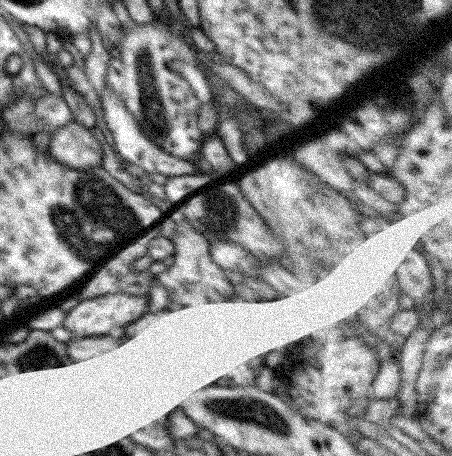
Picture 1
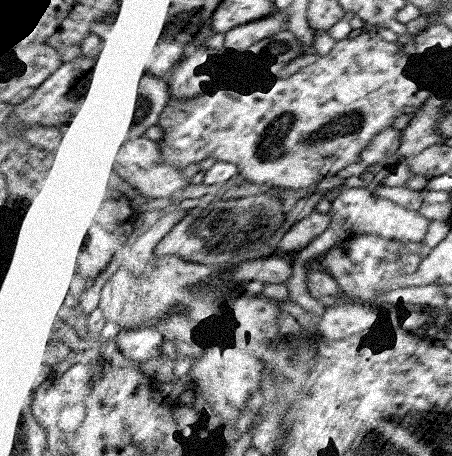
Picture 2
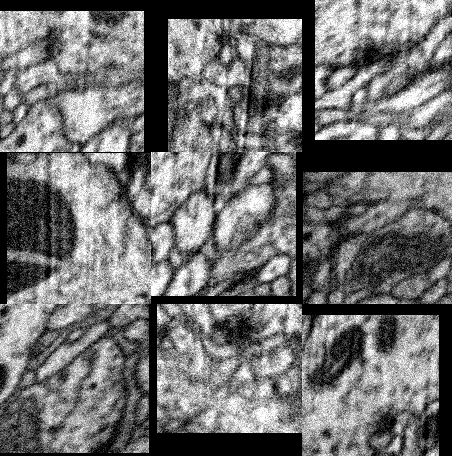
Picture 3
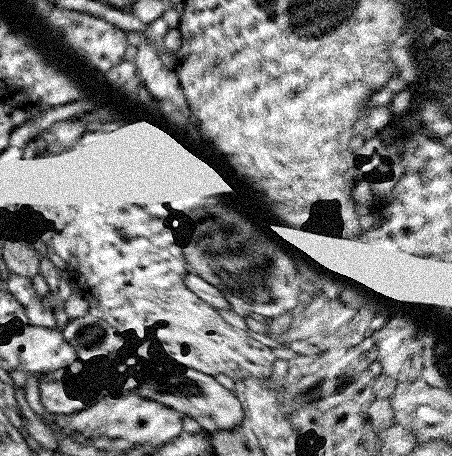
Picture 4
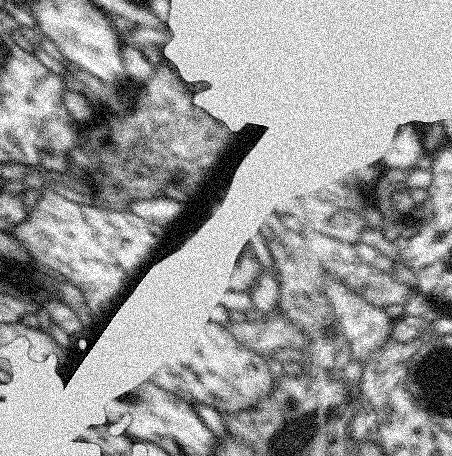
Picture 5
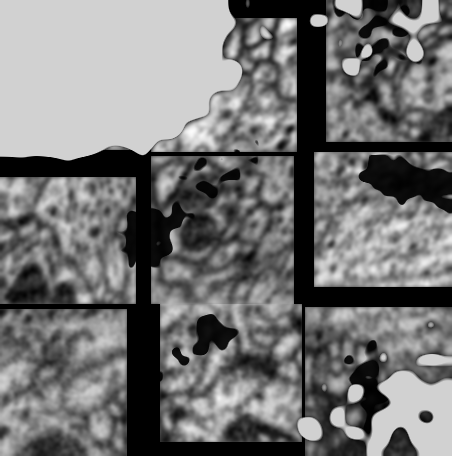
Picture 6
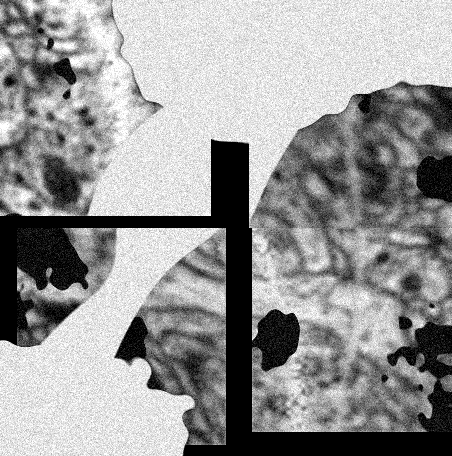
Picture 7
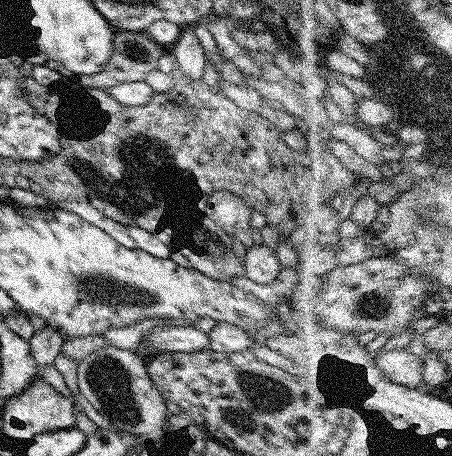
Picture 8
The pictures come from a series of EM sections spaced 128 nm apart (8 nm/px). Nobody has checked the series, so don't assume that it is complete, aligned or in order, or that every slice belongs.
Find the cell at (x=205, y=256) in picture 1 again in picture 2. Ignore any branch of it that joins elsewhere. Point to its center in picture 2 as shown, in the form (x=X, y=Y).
(x=139, y=164)

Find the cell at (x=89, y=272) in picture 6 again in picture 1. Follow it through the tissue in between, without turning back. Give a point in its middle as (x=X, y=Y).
(x=79, y=232)

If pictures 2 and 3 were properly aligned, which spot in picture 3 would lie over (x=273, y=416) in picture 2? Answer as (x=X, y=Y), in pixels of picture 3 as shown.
(x=143, y=249)

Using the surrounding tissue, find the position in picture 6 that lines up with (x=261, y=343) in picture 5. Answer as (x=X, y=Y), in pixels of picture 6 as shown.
(x=114, y=282)

